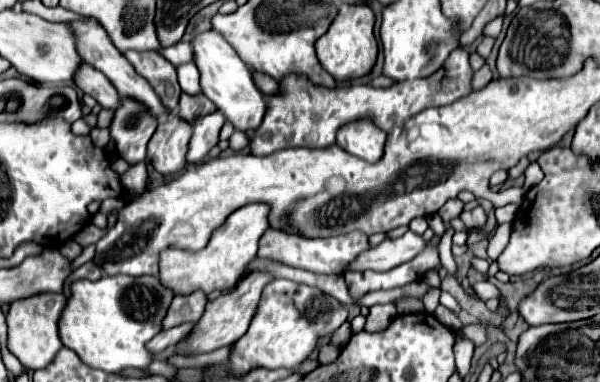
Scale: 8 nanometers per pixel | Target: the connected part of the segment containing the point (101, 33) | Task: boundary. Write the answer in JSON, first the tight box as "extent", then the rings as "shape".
{"extent":[66,17,166,117],"shape":[[[80,17],[80,19],[76,19],[76,21],[68,21],[66,25],[68,25],[70,31],[76,35],[76,51],[78,51],[78,55],[84,59],[84,63],[88,63],[88,65],[96,67],[98,71],[102,71],[102,73],[110,79],[110,83],[116,87],[116,91],[118,91],[120,95],[140,99],[146,107],[150,107],[150,111],[152,111],[156,117],[162,115],[162,113],[166,113],[164,105],[160,103],[160,99],[156,99],[156,93],[152,91],[152,87],[148,85],[148,81],[140,79],[140,75],[136,75],[136,71],[132,71],[128,59],[126,59],[120,51],[116,51],[116,47],[114,47],[112,41],[108,39],[104,27],[102,27],[94,17]]]}

